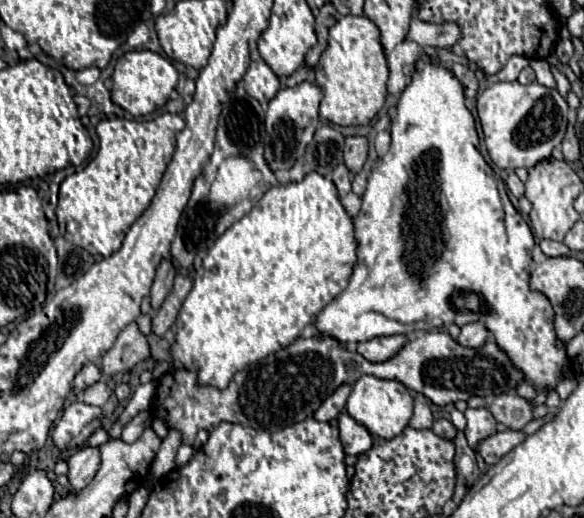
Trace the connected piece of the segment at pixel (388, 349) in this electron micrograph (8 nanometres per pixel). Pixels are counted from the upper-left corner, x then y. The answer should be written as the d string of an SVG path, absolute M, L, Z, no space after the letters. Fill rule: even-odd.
M379 336L379 338L359 342L357 352L371 362L389 360L405 344L405 340L407 340L405 336Z

